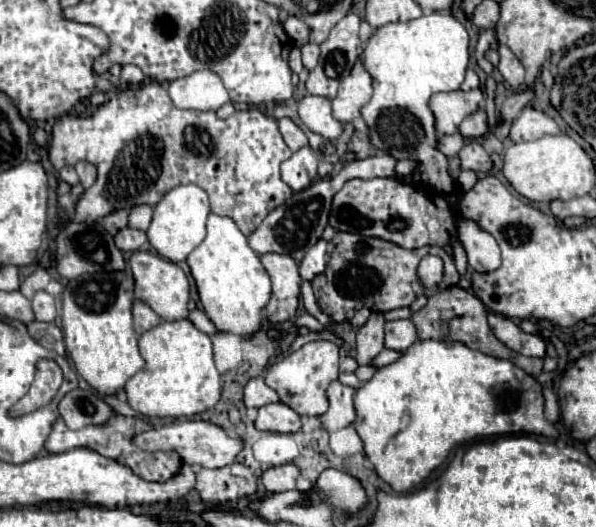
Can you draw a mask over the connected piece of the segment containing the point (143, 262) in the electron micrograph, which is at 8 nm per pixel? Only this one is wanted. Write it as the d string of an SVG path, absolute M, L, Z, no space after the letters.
M134 252L130 256L130 270L136 282L136 298L146 302L162 320L182 320L188 318L190 284L184 270L174 262L154 254L154 252Z

